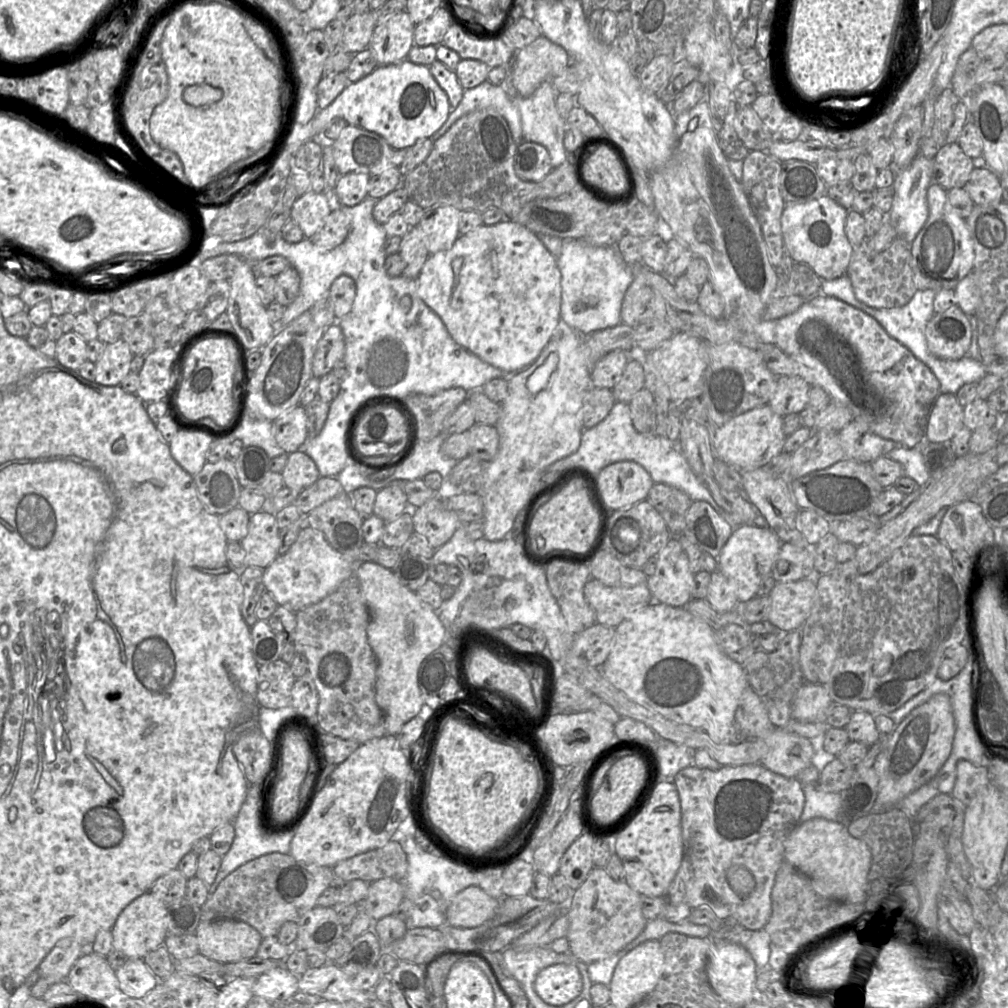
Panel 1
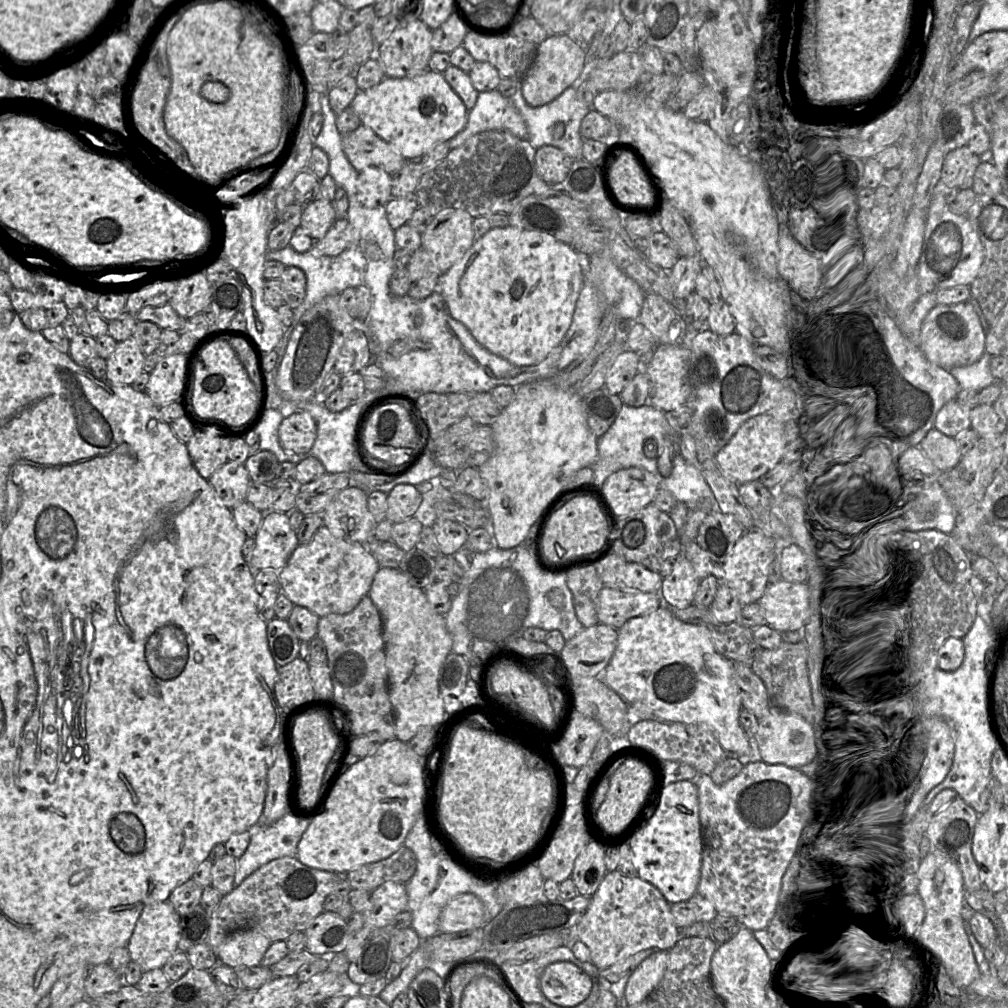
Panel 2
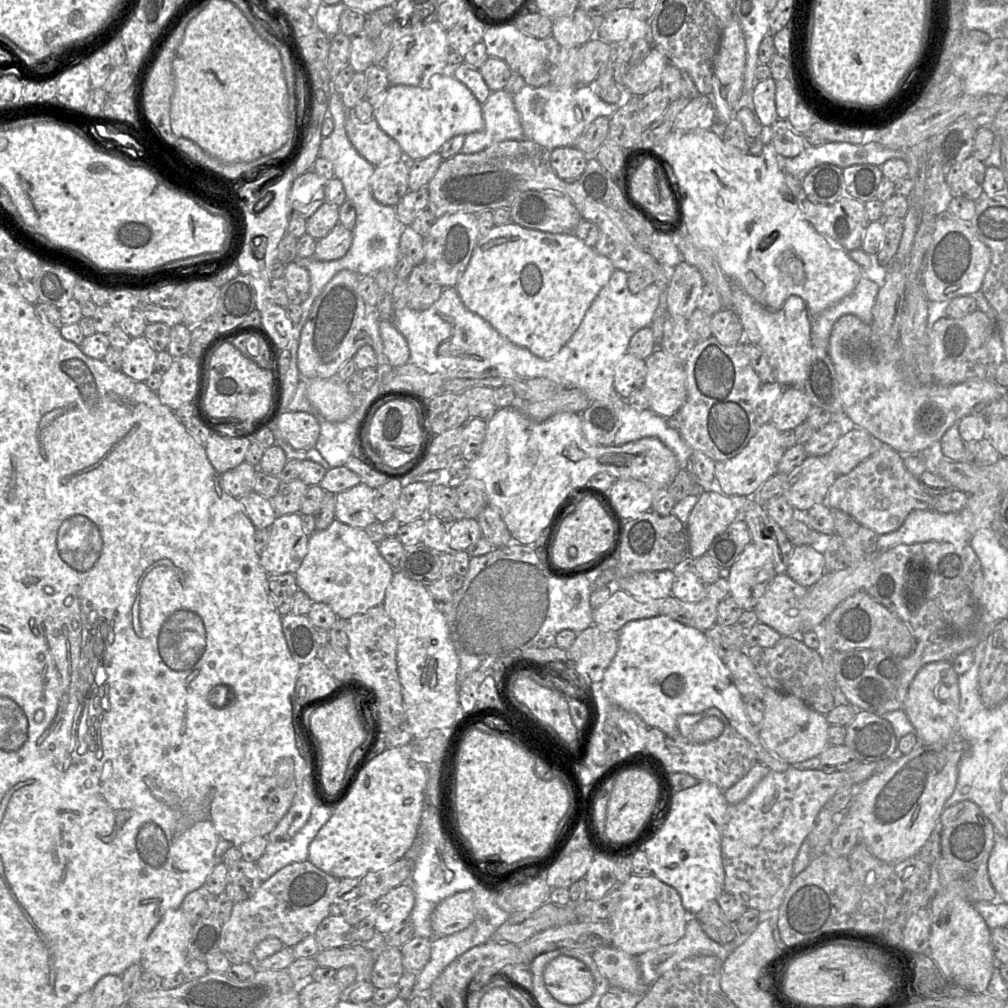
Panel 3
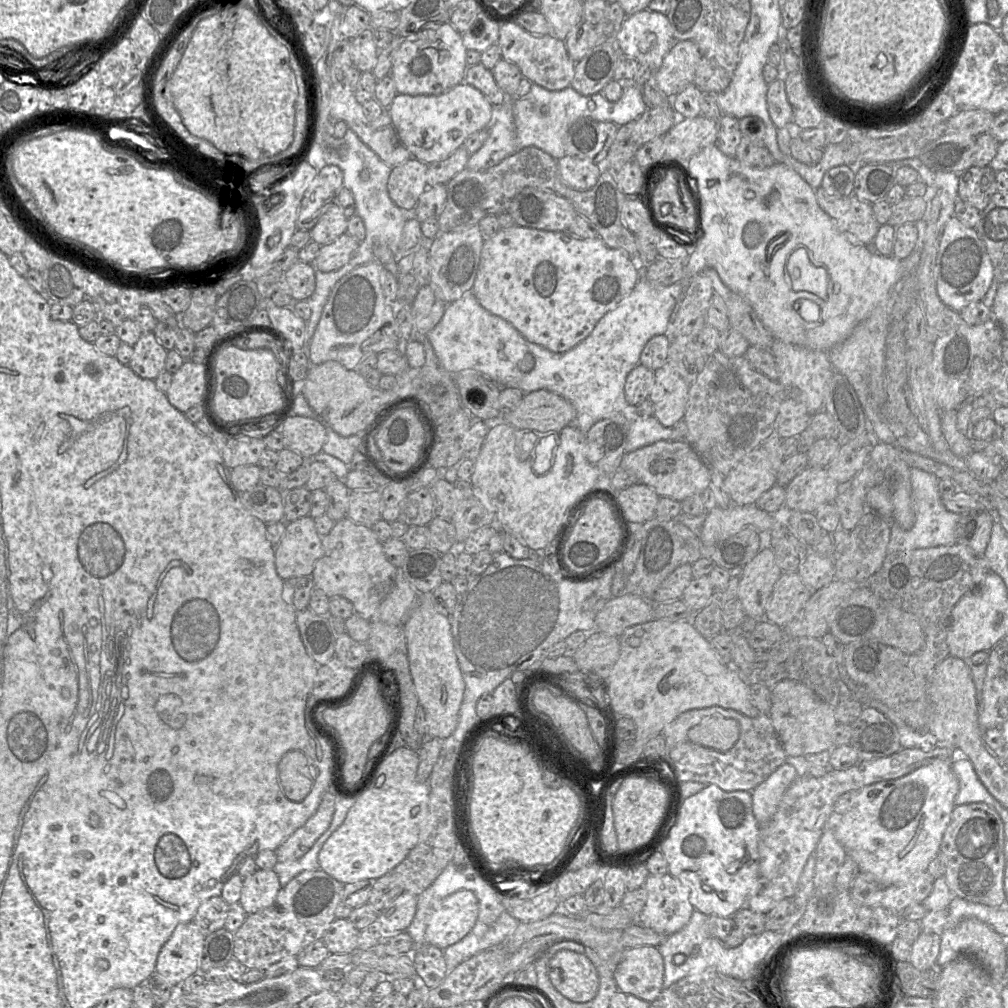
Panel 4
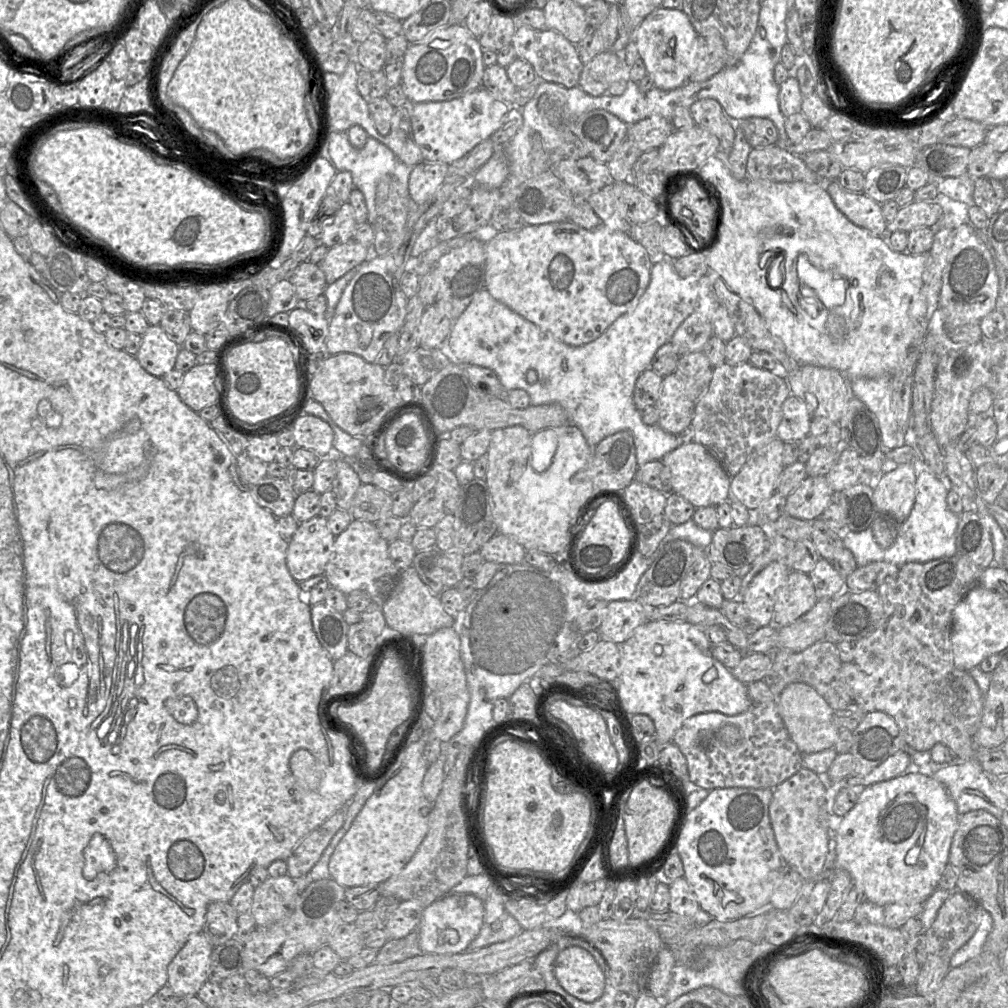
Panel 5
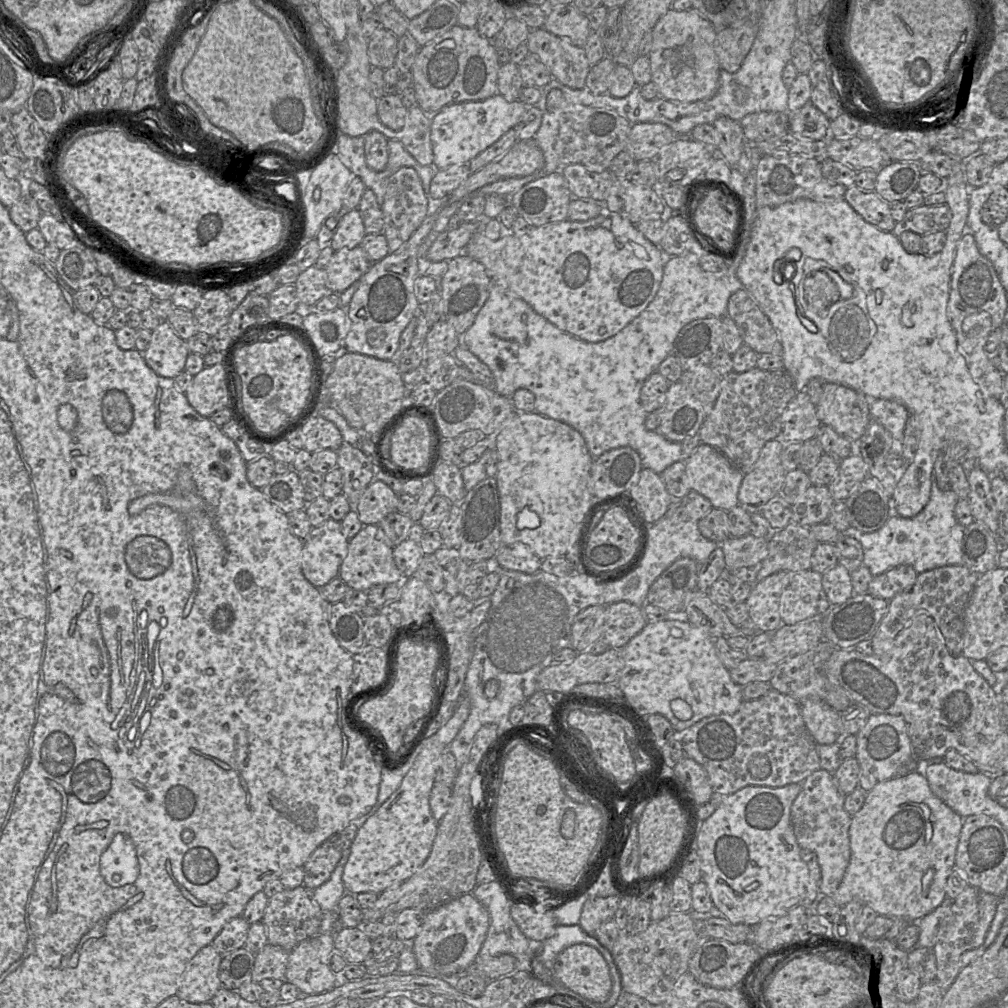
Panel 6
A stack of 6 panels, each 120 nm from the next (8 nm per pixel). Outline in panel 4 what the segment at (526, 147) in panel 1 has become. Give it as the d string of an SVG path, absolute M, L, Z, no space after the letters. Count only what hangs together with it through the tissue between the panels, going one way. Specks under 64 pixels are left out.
M574 156L558 159L557 167L564 183L577 191L585 191L593 187L602 172L602 165L597 165L588 158Z

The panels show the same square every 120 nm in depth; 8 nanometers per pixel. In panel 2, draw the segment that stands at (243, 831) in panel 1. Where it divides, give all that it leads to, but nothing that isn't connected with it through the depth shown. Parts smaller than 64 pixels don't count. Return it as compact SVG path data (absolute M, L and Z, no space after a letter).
M297 810L293 815L286 814L271 824L262 824L259 820L257 824L252 826L248 830L250 835L249 845L245 853L237 859L235 886L241 884L253 872L272 860L283 857L296 857L298 843L312 818L316 816L318 815L310 815Z

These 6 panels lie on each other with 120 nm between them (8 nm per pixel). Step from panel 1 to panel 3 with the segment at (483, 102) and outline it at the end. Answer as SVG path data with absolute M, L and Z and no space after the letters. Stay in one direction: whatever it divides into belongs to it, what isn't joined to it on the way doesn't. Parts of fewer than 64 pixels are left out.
M505 90L492 91L487 100L482 104L482 113L484 126L478 132L465 135L465 140L461 150L463 153L476 153L488 148L494 143L504 140L524 139L523 128L512 95Z

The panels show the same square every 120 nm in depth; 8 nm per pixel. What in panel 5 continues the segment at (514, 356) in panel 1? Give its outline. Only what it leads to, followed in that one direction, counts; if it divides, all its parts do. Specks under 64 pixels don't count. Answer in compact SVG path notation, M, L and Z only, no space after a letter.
M563 221L540 225L526 225L518 230L499 232L485 244L486 290L498 301L511 308L527 321L533 323L556 340L570 347L580 347L594 342L621 316L631 311L645 292L652 268L652 262L645 248L637 243L630 234L613 231L601 225L595 230L586 230L572 222Z

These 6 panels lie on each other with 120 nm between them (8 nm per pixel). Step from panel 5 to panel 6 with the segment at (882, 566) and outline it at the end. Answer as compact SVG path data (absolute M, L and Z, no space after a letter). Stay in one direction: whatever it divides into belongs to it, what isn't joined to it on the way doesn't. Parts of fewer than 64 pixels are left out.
M910 565L893 567L873 577L868 593L889 601L899 593L910 591L917 576L918 572Z

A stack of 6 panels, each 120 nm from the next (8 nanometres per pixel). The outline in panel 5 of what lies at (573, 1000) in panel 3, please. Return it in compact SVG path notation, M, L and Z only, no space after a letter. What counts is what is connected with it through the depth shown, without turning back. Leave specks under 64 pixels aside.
M579 946L560 951L554 965L560 985L584 1002L600 999L605 991L606 977L594 956Z

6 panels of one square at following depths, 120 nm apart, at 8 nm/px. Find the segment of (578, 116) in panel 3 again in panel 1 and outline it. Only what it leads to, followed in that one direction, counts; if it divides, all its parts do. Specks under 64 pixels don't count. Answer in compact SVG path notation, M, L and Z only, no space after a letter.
M510 65L510 70L508 70L508 74L500 86L506 91L521 115L523 140L543 145L549 152L553 167L558 167L565 161L571 162L574 160L573 154L568 153L564 147L563 140L567 121L561 117L556 109L556 98L559 93L551 81L543 82L532 95L523 97L513 84Z

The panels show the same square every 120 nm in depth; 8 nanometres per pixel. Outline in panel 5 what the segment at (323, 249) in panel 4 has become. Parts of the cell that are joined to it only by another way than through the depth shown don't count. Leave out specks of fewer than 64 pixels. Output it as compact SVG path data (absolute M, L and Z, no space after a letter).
M355 240L329 248L319 265L327 284L341 278L351 269L361 266L370 258L370 250Z

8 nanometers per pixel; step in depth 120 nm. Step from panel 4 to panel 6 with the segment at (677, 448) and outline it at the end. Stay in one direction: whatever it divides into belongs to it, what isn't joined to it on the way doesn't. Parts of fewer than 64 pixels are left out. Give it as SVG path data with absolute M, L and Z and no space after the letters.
M702 443L683 461L692 491L707 498L714 508L729 511L739 505L738 493L744 472L736 468L718 449Z

